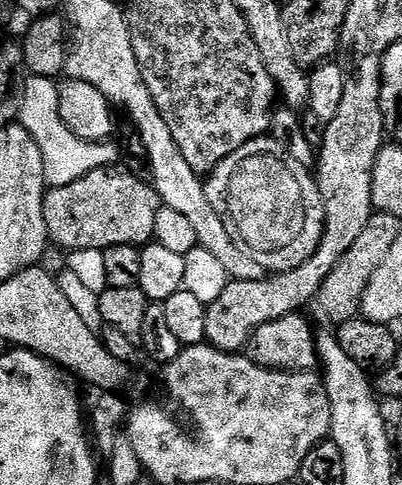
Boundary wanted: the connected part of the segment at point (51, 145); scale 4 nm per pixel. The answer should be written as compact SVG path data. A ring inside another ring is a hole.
M23 103L20 113L20 123L32 134L36 146L40 146L40 154L44 158L44 178L50 188L68 186L68 182L76 182L76 178L84 178L97 168L108 168L119 163L118 148L114 142L95 142L81 140L62 124L57 114L52 114L52 108L46 104Z

